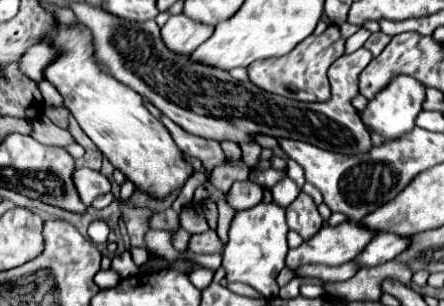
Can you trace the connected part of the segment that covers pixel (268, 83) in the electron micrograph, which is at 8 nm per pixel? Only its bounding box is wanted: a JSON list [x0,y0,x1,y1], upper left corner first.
[249,27,345,101]

